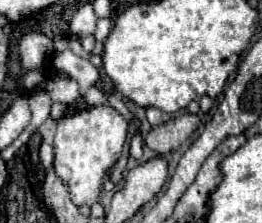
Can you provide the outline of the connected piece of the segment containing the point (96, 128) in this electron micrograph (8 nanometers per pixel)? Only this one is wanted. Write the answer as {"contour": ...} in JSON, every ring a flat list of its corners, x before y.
{"contour":[[90,107,66,115,56,127,54,137,54,167,56,173,70,189,74,205,92,205,100,197,102,179,108,169,118,161,124,145,126,129,122,115,112,107]]}

